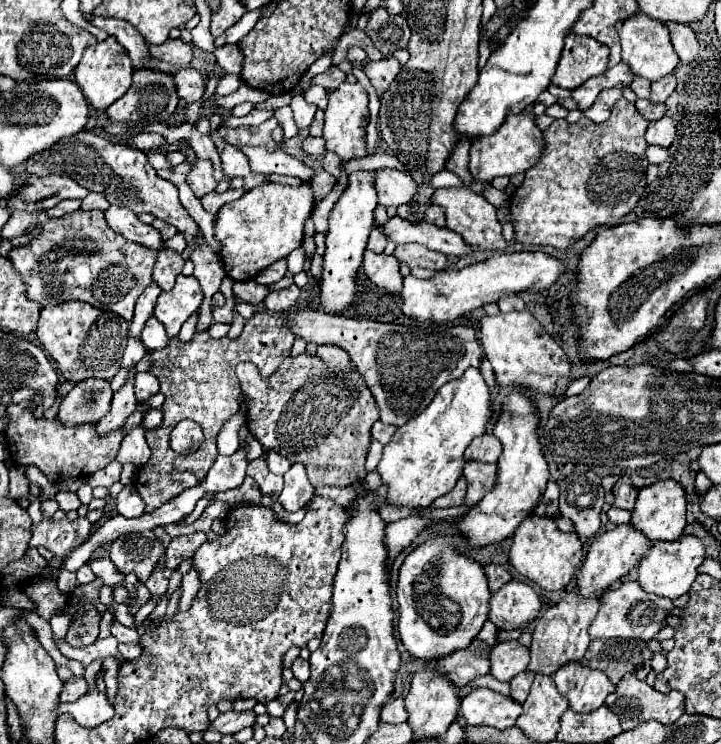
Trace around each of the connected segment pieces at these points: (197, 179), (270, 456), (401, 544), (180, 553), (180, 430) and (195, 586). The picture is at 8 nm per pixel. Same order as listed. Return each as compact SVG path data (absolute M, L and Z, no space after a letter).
M183 146L181 152L187 154L187 162L193 164L193 170L187 176L187 182L189 182L191 190L195 192L195 196L201 198L207 194L207 170L213 172L213 164L209 160L199 160L189 146Z
M265 452L265 462L267 462L267 468L273 472L273 474L283 476L287 469L289 469L292 465L291 460L288 458L283 458L281 454L277 454L277 452Z
M409 516L387 524L385 540L383 540L387 546L387 564L391 566L391 562L399 556L401 550L409 548L425 528L431 528L435 524L437 524L435 520L427 520L419 516Z
M197 532L191 536L179 536L179 538L171 540L165 550L165 566L175 570L185 558L191 558L203 542L207 542L205 532Z
M183 420L181 424L177 424L177 428L173 428L169 444L175 452L183 454L191 446L191 442L203 442L201 426L191 422L191 420Z
M189 570L185 576L183 576L183 582L181 582L181 588L183 588L183 596L181 596L181 602L179 602L179 610L187 610L191 606L191 602L195 600L195 594L199 592L199 576L195 570Z

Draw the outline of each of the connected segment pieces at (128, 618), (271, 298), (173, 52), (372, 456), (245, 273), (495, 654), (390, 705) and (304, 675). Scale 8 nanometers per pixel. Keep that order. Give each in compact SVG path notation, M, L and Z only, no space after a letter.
M113 601L109 605L108 610L113 613L116 620L121 624L127 627L137 628L137 626L133 624L133 616L129 613L129 607L126 604Z
M289 286L289 288L283 288L283 290L273 290L269 292L269 296L265 298L265 306L267 310L271 312L287 312L291 310L295 304L297 304L297 298L299 298L299 286Z
M167 40L161 46L149 46L151 55L154 58L167 62L167 64L191 64L193 52L187 44L177 40Z
M373 440L373 442L371 442L371 448L369 448L369 454L367 454L367 470L369 470L369 472L377 468L379 458L381 458L381 450L383 450L383 446L381 446L377 440Z
M265 182L239 200L227 202L215 216L215 240L221 244L221 262L229 278L245 282L255 278L269 264L287 258L303 240L303 224L313 212L313 192L309 184L285 186Z
M517 640L501 642L493 646L489 660L491 660L491 670L489 670L491 676L497 678L499 682L509 682L513 676L527 670L529 652Z
M389 698L381 712L379 712L379 718L381 722L391 722L391 724L401 724L401 722L407 722L407 710L403 706L403 700L399 698Z
M297 658L297 660L291 664L291 672L293 672L293 676L303 684L303 682L309 678L309 662L303 660L303 658Z

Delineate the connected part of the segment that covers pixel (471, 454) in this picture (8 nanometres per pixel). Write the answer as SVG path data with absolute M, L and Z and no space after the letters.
M483 434L473 438L465 450L465 458L481 462L497 462L499 454L501 454L501 442L493 434Z

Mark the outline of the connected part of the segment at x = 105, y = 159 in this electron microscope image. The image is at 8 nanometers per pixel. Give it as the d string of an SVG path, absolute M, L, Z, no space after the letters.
M81 130L77 136L59 140L51 150L35 154L33 158L29 158L23 164L23 168L31 176L67 174L79 186L83 186L91 192L101 192L115 206L125 206L125 208L133 210L135 214L147 212L159 220L165 220L167 224L173 224L187 238L187 248L185 248L183 256L191 256L191 250L197 246L197 240L195 240L197 222L181 206L175 184L159 178L155 168L147 162L147 154L137 148L113 144L111 140L107 140L103 136Z

